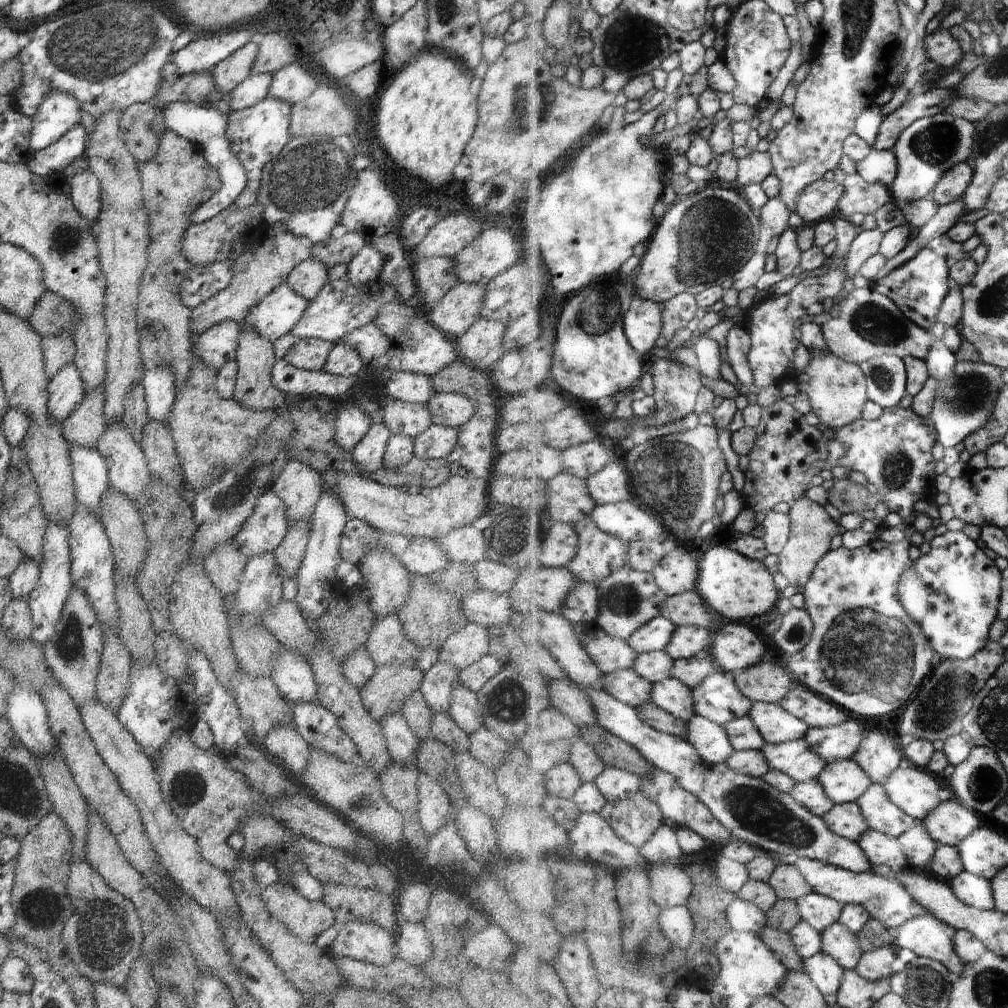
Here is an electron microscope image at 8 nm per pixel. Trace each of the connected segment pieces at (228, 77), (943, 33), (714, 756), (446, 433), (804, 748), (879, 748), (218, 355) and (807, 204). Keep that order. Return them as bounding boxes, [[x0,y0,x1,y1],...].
[[212,42,258,93],[922,28,964,68],[688,715,736,763],[413,424,457,460],[763,738,828,782],[854,732,904,785],[193,321,242,372],[797,180,844,225]]

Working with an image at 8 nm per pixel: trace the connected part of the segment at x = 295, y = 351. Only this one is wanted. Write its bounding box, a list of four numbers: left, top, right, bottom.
[283,337,333,371]

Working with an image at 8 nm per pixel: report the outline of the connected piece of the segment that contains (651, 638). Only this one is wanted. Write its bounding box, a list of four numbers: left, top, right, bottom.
[628,615,678,655]

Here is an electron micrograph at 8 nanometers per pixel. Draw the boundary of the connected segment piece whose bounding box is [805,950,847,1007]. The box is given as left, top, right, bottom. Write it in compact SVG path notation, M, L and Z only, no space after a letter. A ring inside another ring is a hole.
M824 950L805 960L805 972L812 977L818 988L821 988L832 1007L839 1005L839 992L846 971L834 956Z

